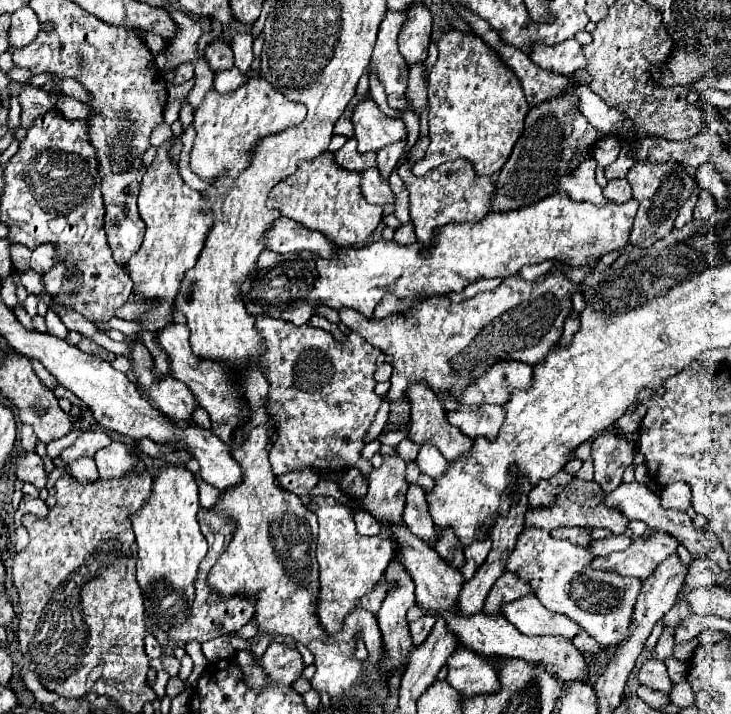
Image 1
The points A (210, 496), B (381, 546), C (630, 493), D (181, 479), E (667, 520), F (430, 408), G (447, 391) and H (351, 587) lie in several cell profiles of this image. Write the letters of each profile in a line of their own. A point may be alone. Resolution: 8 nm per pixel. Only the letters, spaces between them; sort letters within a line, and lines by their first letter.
A
B H
C E
D
F
G

